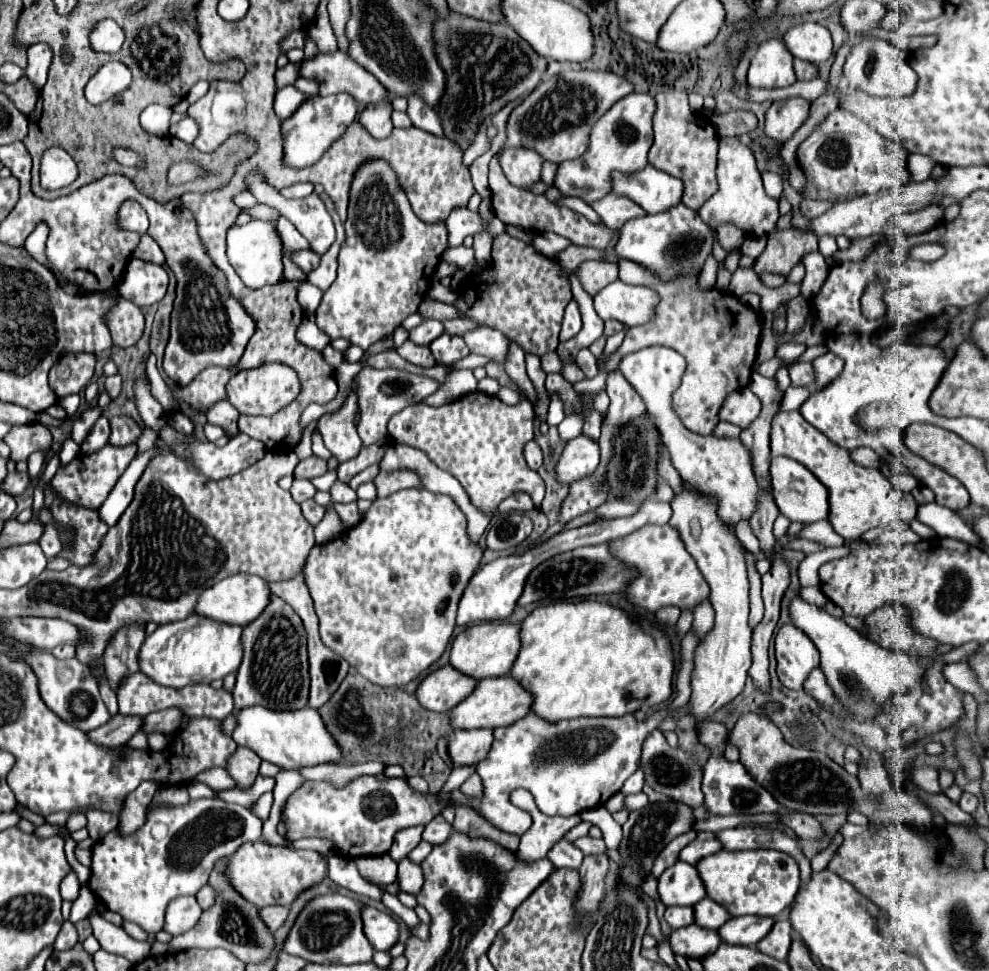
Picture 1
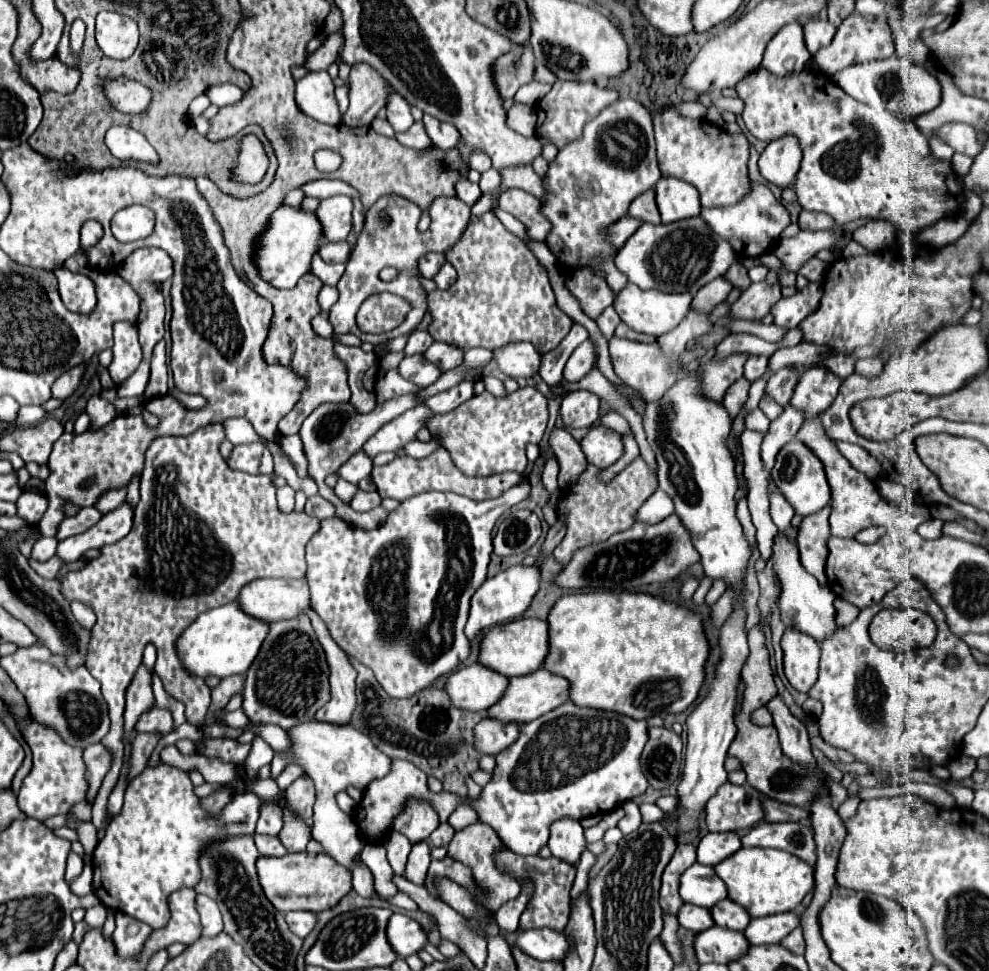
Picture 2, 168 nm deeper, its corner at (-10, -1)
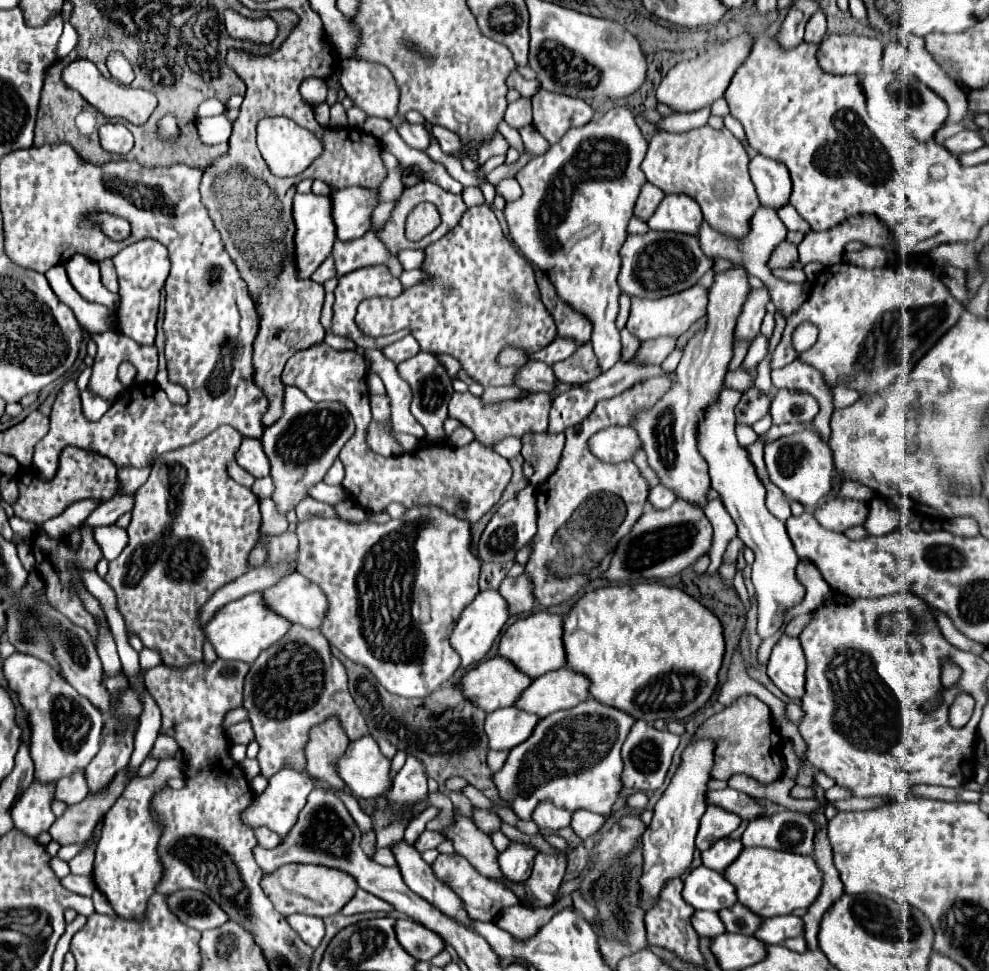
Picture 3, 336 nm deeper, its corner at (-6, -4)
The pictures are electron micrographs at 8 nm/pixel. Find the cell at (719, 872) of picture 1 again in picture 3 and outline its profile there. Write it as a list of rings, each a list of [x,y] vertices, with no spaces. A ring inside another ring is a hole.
[[[745,848],[739,858],[723,872],[723,876],[735,886],[739,902],[761,918],[783,916],[799,908],[809,908],[819,896],[823,884],[823,872],[819,870],[813,856],[769,848]]]

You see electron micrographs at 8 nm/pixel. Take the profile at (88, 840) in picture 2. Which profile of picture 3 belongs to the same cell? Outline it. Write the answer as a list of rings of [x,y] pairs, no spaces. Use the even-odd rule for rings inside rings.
[[[127,770],[119,772],[119,776],[115,776],[115,780],[107,786],[107,790],[103,790],[99,796],[87,796],[83,802],[69,806],[63,812],[63,816],[57,818],[49,828],[51,838],[61,846],[91,838],[97,820],[115,804],[125,784],[127,784]]]

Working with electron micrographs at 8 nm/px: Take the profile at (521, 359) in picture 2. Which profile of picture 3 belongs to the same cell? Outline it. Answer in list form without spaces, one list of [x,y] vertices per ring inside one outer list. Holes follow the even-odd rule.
[[[531,362],[531,364],[525,364],[519,370],[519,376],[517,376],[515,384],[523,390],[529,390],[529,392],[547,392],[547,394],[551,394],[555,390],[557,378],[555,378],[551,366],[547,366],[543,362]]]

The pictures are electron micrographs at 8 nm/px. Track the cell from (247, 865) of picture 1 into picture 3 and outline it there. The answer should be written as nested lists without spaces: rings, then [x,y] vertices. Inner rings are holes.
[[[287,864],[275,870],[273,874],[265,874],[261,880],[261,888],[265,896],[273,902],[275,910],[291,916],[295,912],[327,918],[337,914],[351,896],[355,896],[357,884],[353,876],[347,876],[347,872],[337,872],[335,868],[327,866],[313,866],[313,864]]]

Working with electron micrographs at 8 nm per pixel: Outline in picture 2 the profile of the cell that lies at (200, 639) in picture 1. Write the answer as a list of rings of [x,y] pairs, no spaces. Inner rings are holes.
[[[233,601],[229,605],[211,609],[207,613],[201,613],[197,617],[197,621],[193,621],[183,635],[179,637],[179,641],[175,641],[175,651],[177,657],[183,665],[183,669],[187,669],[187,673],[195,675],[195,677],[231,677],[231,675],[243,675],[249,665],[253,663],[253,659],[257,657],[257,651],[263,643],[263,639],[267,637],[267,629],[269,625],[265,621],[247,617],[241,609],[239,603]]]

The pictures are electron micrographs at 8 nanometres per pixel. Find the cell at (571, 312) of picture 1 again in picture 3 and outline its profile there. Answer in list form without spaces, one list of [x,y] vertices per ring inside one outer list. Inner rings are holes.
[[[555,338],[547,348],[531,354],[531,360],[539,360],[539,362],[545,362],[547,366],[553,366],[555,362],[561,362],[561,360],[569,358],[575,350],[577,350],[577,346],[575,346],[573,340]]]

